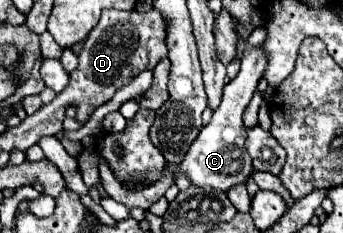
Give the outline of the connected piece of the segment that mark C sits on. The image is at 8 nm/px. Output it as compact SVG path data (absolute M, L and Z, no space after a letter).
M248 46L244 50L244 56L242 56L240 64L242 66L240 66L238 76L230 84L226 84L226 88L224 88L222 104L218 106L218 110L214 110L214 116L212 116L210 124L200 130L198 138L192 142L190 150L186 152L184 162L178 168L186 176L190 176L192 184L210 186L214 190L228 192L230 188L234 188L238 184L246 184L246 180L254 172L250 154L246 152L246 146L244 146L246 128L242 124L242 112L250 104L250 100L252 100L252 96L256 92L258 80L264 76L266 52L262 52L260 46Z

